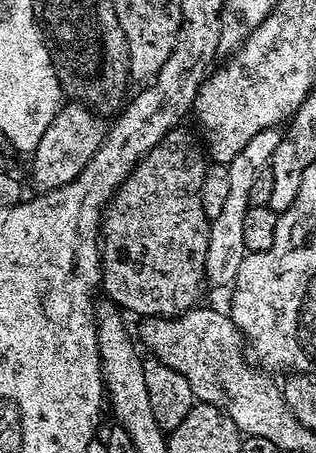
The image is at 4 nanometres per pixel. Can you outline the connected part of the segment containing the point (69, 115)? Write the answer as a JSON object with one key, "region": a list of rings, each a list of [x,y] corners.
{"region":[[[77,103],[63,104],[62,108],[48,123],[48,131],[44,131],[40,143],[34,148],[30,165],[30,181],[37,192],[47,193],[56,187],[64,187],[72,183],[84,171],[84,167],[96,155],[96,151],[106,138],[107,122],[101,116],[92,115],[91,110]]]}

